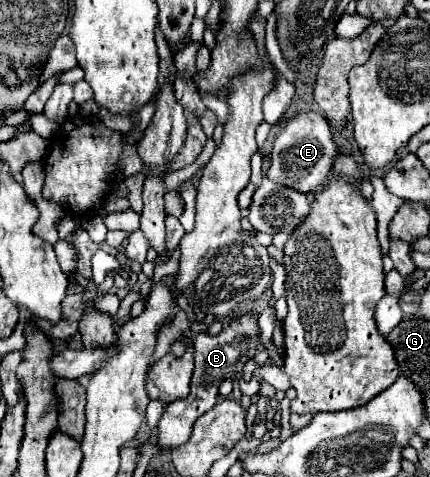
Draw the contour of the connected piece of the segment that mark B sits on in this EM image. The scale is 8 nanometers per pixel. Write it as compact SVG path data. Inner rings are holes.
M254 313L240 315L226 327L220 335L206 335L206 333L186 333L194 341L194 357L196 357L196 369L192 375L192 387L190 395L186 399L174 401L166 407L160 423L158 423L158 443L160 447L176 447L184 445L192 433L194 421L204 415L208 409L212 409L218 401L218 387L224 379L234 377L236 371L242 371L246 365L246 359L252 359L258 353L258 317Z

